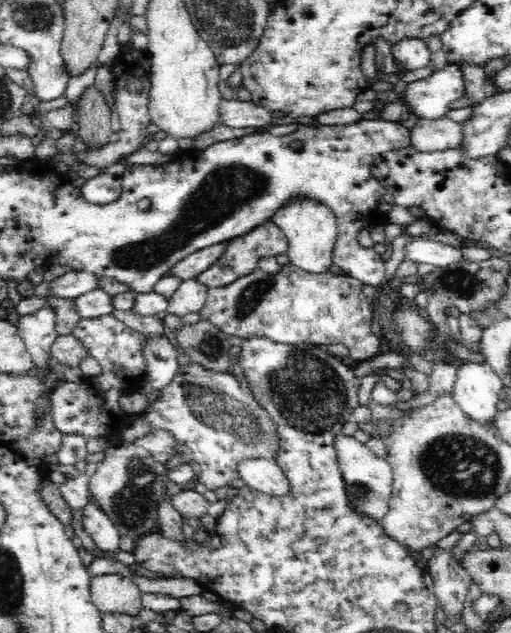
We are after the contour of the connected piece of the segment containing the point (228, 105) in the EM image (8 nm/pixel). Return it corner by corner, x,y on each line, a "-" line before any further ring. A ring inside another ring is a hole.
222,100
220,103
220,125
227,129
234,127
261,128
272,123
270,110
252,101

